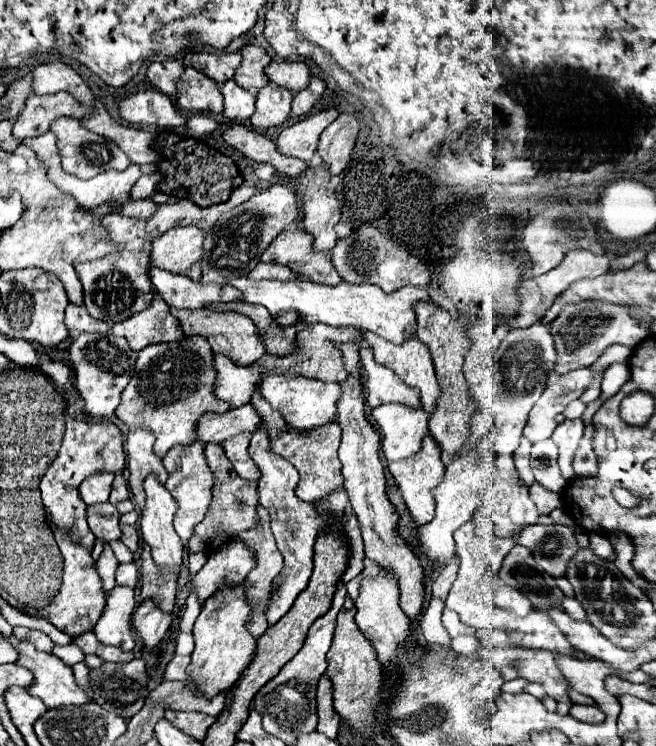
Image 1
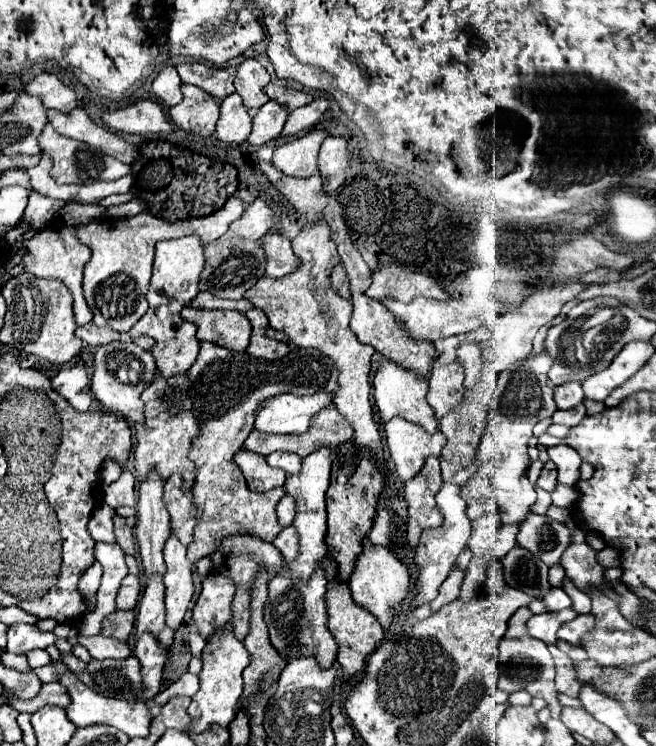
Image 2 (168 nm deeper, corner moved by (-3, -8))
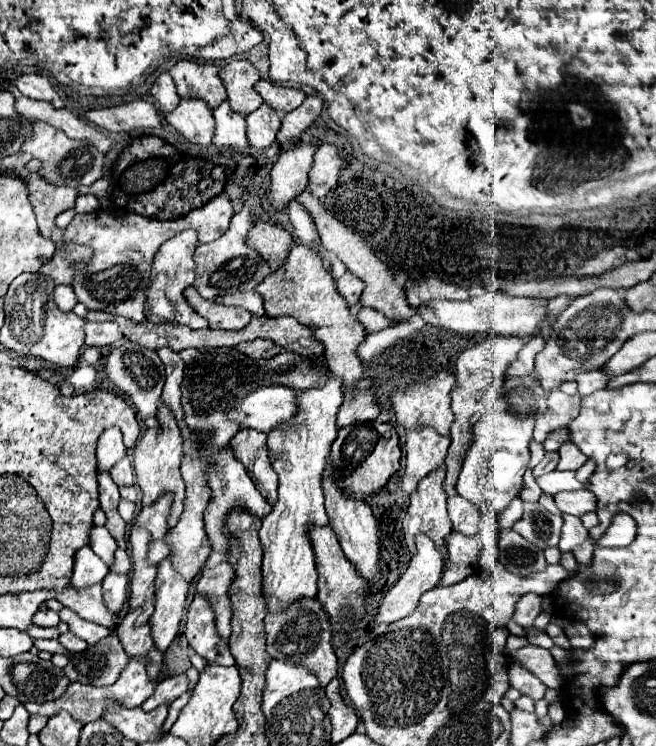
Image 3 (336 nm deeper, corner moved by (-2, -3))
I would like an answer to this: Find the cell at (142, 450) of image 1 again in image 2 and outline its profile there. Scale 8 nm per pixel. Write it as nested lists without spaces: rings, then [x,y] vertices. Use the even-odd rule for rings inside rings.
[[[151,470],[139,484],[139,502],[135,506],[137,526],[133,528],[133,532],[145,574],[163,574],[161,550],[167,534],[171,534],[169,512],[163,502],[163,484],[163,478],[155,470]]]

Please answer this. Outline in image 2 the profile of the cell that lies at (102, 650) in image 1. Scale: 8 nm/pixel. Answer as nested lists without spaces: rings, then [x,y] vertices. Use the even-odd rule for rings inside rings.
[[[79,636],[79,644],[85,646],[95,660],[107,660],[107,658],[125,660],[125,658],[131,656],[129,646],[121,640],[115,640],[115,638],[105,638],[105,636],[85,638],[85,636]]]

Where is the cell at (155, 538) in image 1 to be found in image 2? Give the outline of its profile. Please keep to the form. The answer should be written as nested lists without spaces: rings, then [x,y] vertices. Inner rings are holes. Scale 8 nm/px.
[[[171,534],[165,542],[163,548],[163,560],[165,560],[165,574],[163,574],[163,584],[165,584],[165,608],[167,616],[165,622],[173,630],[181,624],[187,606],[193,596],[193,564],[187,560],[187,548],[179,542],[175,534]]]

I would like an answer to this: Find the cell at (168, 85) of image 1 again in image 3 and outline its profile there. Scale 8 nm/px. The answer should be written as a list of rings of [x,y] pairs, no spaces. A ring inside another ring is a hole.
[[[162,73],[162,75],[154,81],[150,93],[152,93],[152,97],[156,99],[158,109],[160,109],[164,115],[170,113],[170,111],[180,103],[180,97],[178,97],[178,93],[176,93],[176,85],[174,85],[170,73]]]

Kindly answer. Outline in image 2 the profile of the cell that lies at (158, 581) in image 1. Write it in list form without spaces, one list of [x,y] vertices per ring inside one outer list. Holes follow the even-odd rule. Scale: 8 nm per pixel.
[[[151,574],[147,578],[147,586],[139,604],[139,614],[135,620],[135,636],[143,632],[155,634],[163,646],[171,646],[175,630],[171,630],[165,624],[165,588],[163,580],[159,578],[161,574]]]

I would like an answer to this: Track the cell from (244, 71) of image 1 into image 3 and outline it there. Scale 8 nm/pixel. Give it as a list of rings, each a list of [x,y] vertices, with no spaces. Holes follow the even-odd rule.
[[[230,61],[226,67],[220,69],[220,79],[228,91],[228,101],[236,113],[248,115],[264,103],[262,97],[254,91],[260,75],[250,61]]]

